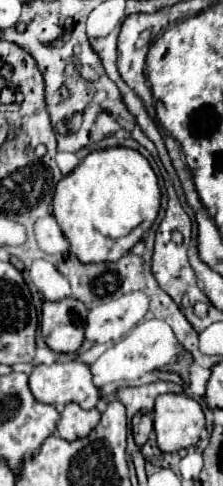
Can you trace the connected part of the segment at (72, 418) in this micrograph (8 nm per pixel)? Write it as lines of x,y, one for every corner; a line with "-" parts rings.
69,403
69,405
65,405
65,409
61,413
57,433
65,441
83,439
95,429
95,425
99,423
99,417
101,417
101,413
97,409
85,411
77,403

